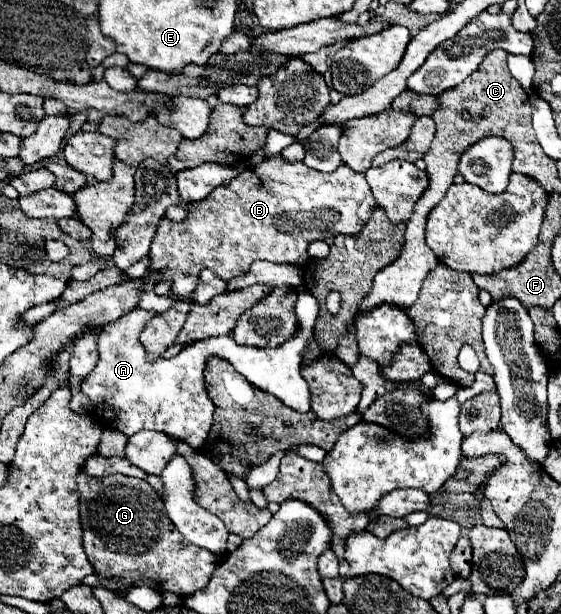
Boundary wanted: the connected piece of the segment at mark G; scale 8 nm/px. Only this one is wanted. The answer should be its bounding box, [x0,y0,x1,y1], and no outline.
[78,474,218,598]

